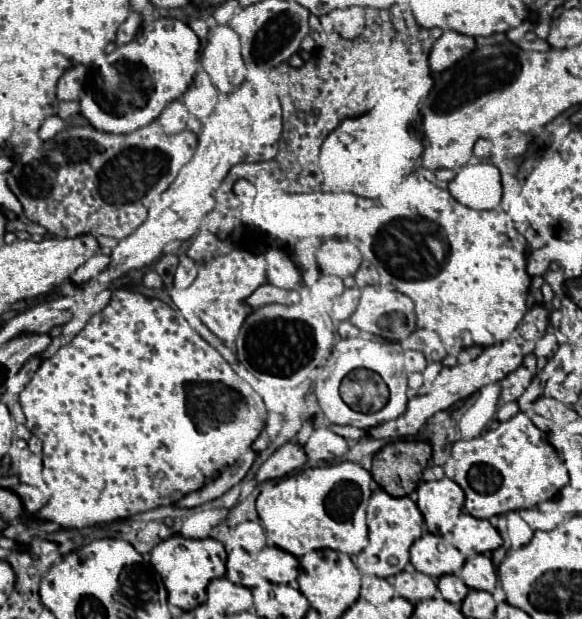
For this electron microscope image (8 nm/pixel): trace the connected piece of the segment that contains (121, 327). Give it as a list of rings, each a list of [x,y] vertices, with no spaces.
[[[114,290],[110,304],[104,310],[100,310],[98,314],[94,314],[88,320],[88,324],[72,338],[70,344],[62,346],[52,358],[44,360],[40,364],[40,368],[34,372],[28,386],[20,392],[20,406],[26,414],[26,428],[32,434],[36,434],[44,444],[42,476],[44,476],[44,482],[48,484],[48,488],[52,490],[48,504],[36,516],[40,520],[56,522],[62,528],[84,528],[84,526],[94,526],[94,524],[126,518],[130,514],[146,512],[146,510],[152,510],[158,506],[170,506],[170,504],[178,502],[182,496],[186,496],[188,492],[202,488],[208,480],[212,480],[216,476],[216,472],[220,472],[224,466],[238,460],[238,456],[250,448],[250,444],[258,438],[258,434],[264,428],[264,412],[246,410],[248,394],[246,392],[240,394],[240,388],[248,388],[248,386],[244,386],[240,382],[244,382],[244,380],[238,378],[238,374],[222,358],[222,354],[216,348],[212,348],[194,328],[190,328],[190,324],[178,310],[170,308],[162,300],[148,298],[140,292]]]

